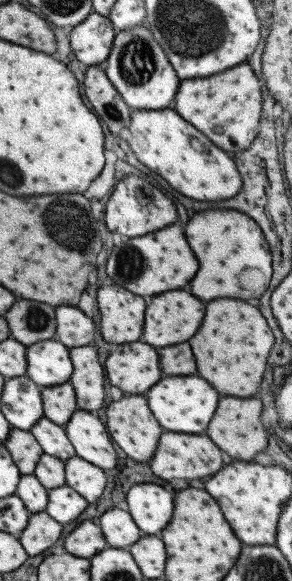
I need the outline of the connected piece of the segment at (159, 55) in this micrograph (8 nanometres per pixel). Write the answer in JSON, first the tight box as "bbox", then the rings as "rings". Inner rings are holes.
{"bbox":[103,25,179,110],"rings":[[[144,25],[123,32],[114,32],[103,72],[131,110],[163,110],[171,107],[178,90],[179,78],[175,70],[167,62],[167,56],[161,50],[160,44],[153,40],[149,28]]]}

